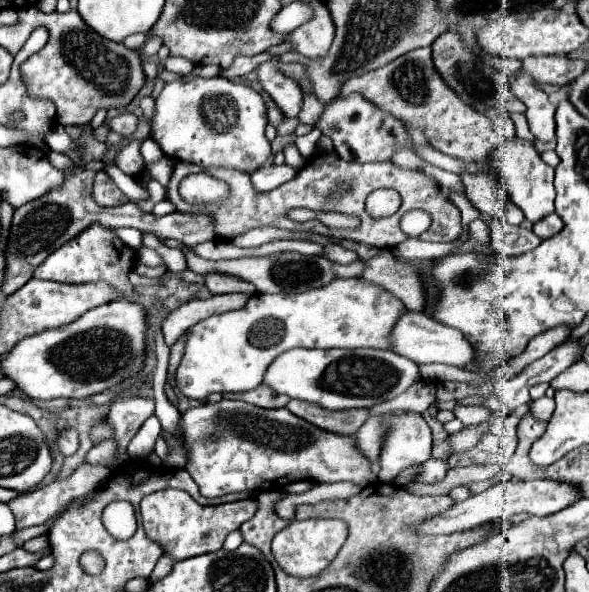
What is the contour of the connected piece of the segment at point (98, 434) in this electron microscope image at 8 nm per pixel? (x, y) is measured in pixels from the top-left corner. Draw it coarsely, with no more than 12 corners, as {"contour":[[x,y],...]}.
{"contour":[[105,419],[91,427],[91,441],[101,443],[113,435]]}

